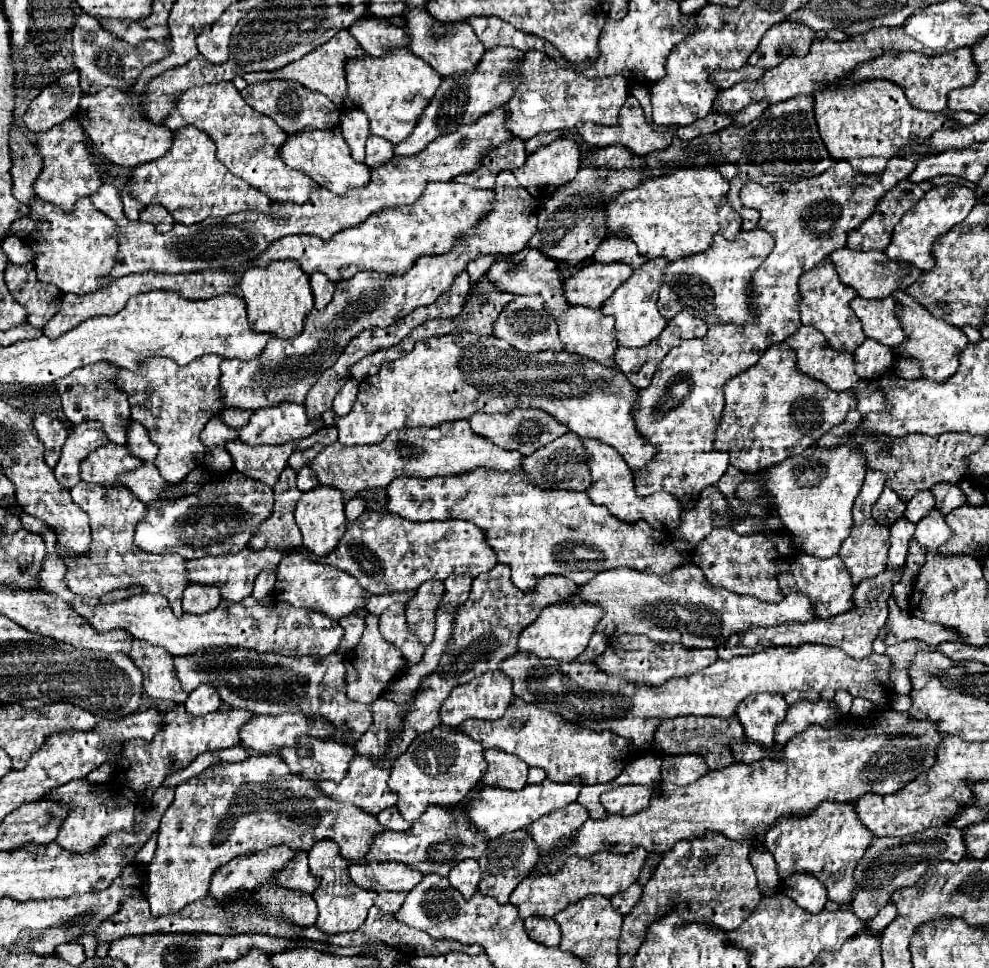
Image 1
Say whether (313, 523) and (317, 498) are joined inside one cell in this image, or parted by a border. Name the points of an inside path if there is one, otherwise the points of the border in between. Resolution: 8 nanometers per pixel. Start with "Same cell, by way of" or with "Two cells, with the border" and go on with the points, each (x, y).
Same cell, by way of (317, 513)

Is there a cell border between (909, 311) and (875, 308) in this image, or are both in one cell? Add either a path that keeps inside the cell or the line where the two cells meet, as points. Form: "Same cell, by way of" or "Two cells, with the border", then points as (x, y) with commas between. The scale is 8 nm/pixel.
Two cells, with the border (894, 350), (896, 347), (900, 347), (907, 339), (906, 332), (900, 323), (895, 296)

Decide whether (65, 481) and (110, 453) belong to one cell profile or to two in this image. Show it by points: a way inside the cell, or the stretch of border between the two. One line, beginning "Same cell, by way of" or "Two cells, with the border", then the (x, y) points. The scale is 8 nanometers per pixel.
Two cells, with the border (82, 481), (80, 473), (82, 461), (98, 447), (111, 442)

